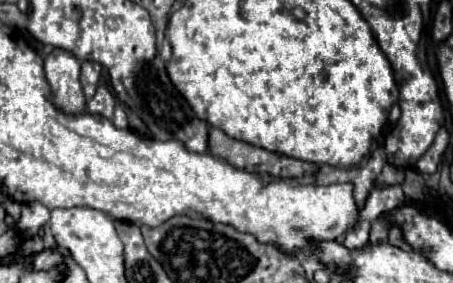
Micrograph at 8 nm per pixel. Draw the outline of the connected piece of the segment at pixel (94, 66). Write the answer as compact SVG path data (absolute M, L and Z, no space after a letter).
M82 62L82 70L80 70L80 82L82 82L82 88L84 88L84 94L86 98L90 100L96 92L96 86L98 86L98 80L100 80L100 70L102 66L98 62Z

